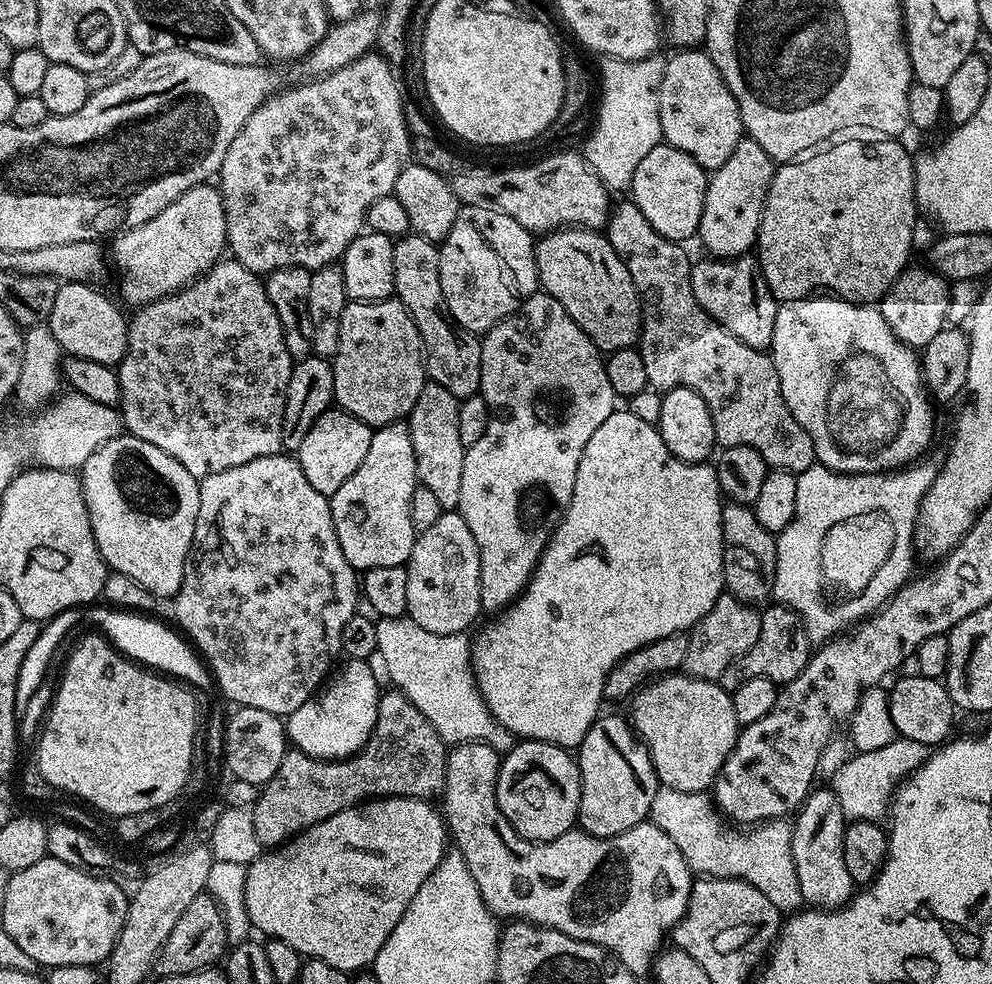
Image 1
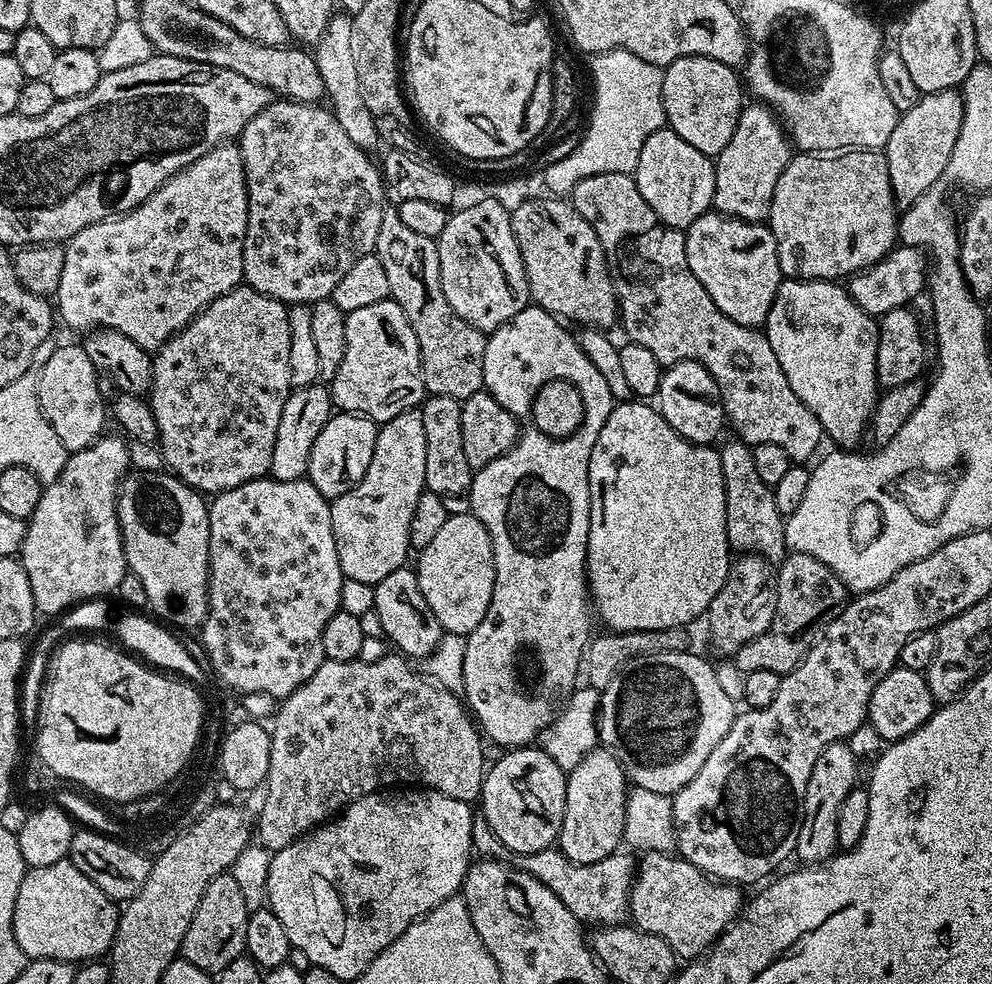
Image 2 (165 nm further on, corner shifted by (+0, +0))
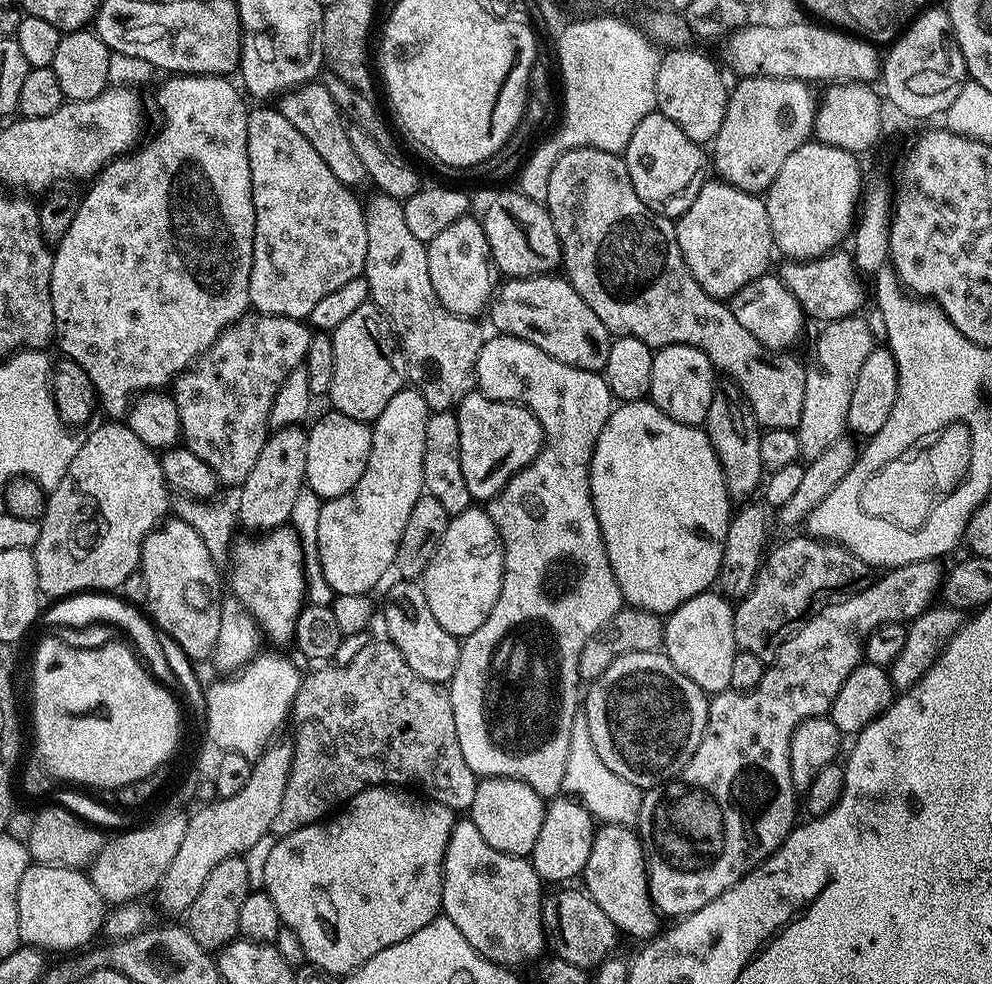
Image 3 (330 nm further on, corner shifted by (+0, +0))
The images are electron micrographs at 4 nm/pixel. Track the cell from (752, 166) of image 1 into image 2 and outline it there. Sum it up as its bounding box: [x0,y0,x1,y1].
[712,102,790,221]

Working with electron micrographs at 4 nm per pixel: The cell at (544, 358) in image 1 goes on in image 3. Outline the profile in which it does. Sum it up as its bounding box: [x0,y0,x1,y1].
[450,334,625,798]

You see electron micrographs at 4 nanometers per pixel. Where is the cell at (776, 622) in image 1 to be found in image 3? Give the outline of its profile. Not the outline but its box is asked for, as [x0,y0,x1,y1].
[735,534,874,662]

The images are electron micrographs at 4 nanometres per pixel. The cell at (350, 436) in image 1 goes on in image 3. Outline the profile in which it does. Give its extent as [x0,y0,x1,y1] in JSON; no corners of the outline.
[304,414,372,497]

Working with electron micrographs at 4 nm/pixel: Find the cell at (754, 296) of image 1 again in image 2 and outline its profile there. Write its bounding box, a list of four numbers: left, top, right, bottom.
[684,210,782,328]

